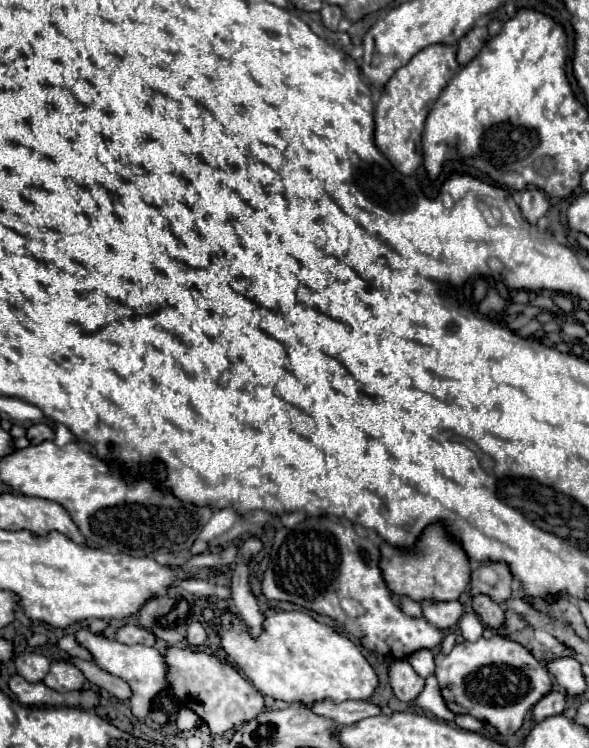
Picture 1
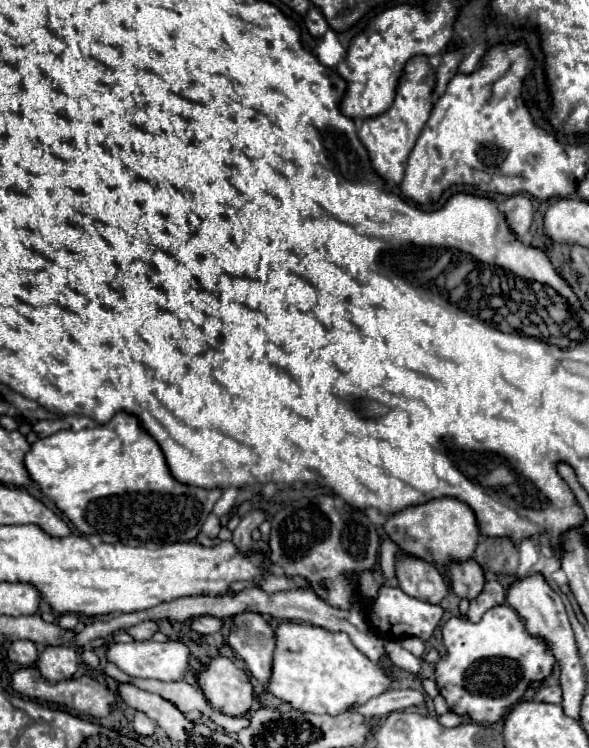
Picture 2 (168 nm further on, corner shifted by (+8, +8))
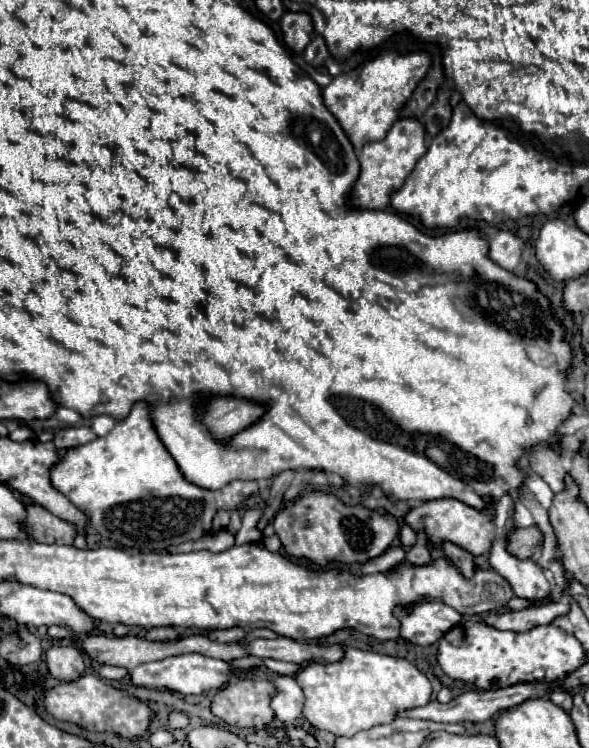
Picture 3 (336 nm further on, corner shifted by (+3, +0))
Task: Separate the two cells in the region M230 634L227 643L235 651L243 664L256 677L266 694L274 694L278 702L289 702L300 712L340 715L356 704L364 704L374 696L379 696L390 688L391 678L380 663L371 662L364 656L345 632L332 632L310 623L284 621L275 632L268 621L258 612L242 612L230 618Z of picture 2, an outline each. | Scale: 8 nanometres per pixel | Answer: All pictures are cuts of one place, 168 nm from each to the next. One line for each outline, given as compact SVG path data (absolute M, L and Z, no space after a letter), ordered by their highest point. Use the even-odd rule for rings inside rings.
M242 612L230 618L230 634L227 643L235 651L243 664L256 677L261 688L266 693L271 679L271 663L275 647L275 632L268 621L258 614L258 612Z
M284 621L275 630L275 647L271 663L271 679L266 694L274 694L278 702L289 702L300 712L340 715L356 704L364 704L390 688L391 678L380 663L371 662L364 656L345 632L332 632L310 623Z

